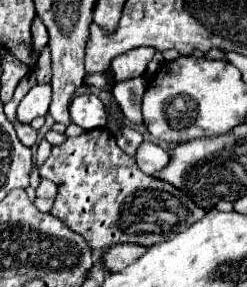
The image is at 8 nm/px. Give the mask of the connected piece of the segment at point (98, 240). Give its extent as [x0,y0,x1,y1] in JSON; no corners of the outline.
[38,127,206,253]

